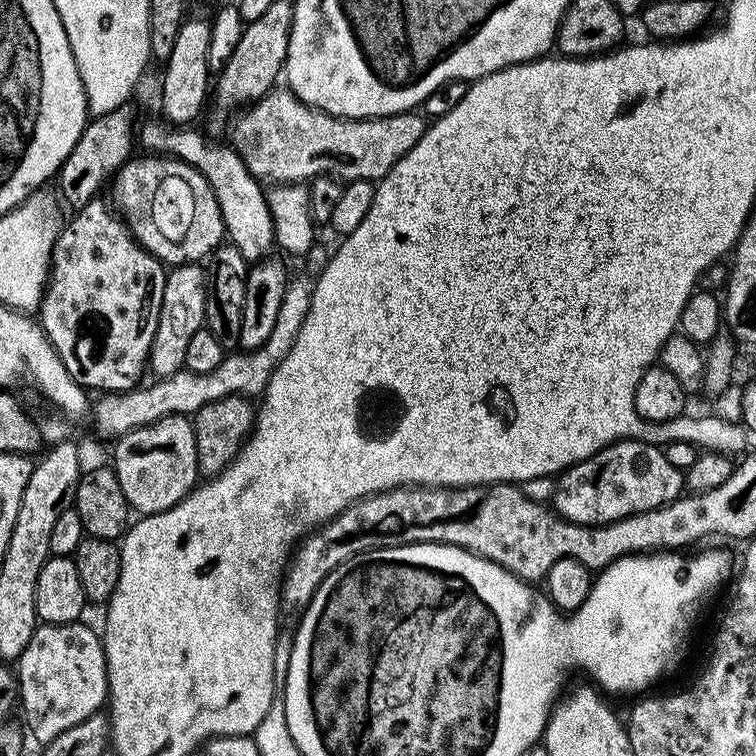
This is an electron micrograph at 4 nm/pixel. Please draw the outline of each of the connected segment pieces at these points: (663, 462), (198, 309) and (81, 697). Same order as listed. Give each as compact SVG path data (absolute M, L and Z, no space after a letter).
M631 438L617 440L572 468L564 469L556 480L554 511L575 524L613 524L627 516L671 504L683 488L684 473L670 466L663 447Z
M199 263L182 264L173 267L165 275L162 310L158 314L158 330L154 330L154 342L148 355L148 368L153 377L173 376L175 372L181 371L186 362L186 349L190 338L194 338L194 334L198 334L198 330L205 327L204 311L208 286L205 269L200 267Z
M84 622L75 624L40 624L33 632L29 642L23 645L21 656L16 665L18 696L29 735L34 736L38 744L52 741L71 726L76 726L99 711L108 695L108 667L105 666L103 639Z

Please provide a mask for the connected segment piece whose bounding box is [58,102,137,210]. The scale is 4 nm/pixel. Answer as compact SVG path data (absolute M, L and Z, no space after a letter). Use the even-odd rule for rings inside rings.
M129 102L101 116L92 116L84 125L74 150L70 150L66 162L58 173L60 192L72 210L84 208L89 202L97 199L99 192L96 191L103 186L104 179L106 184L109 177L133 155L132 140L134 144L134 129L137 127L134 104ZM132 127L134 127L133 132Z

